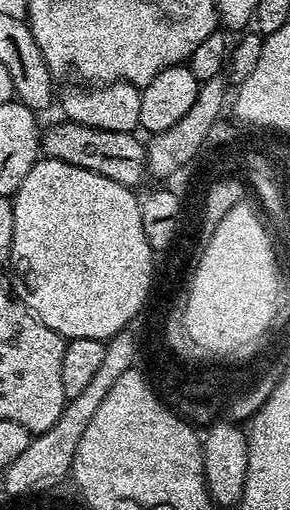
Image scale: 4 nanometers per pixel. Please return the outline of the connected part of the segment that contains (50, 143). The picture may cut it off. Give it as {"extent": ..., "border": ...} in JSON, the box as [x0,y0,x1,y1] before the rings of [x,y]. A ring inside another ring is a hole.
{"extent":[40,122,147,190],"border":[[[73,122],[61,123],[54,124],[47,132],[45,129],[41,133],[40,148],[49,159],[68,162],[84,170],[92,170],[104,178],[112,178],[112,182],[120,182],[131,190],[137,189],[136,186],[142,179],[147,179],[146,144],[138,141],[134,132],[100,130]]]}

